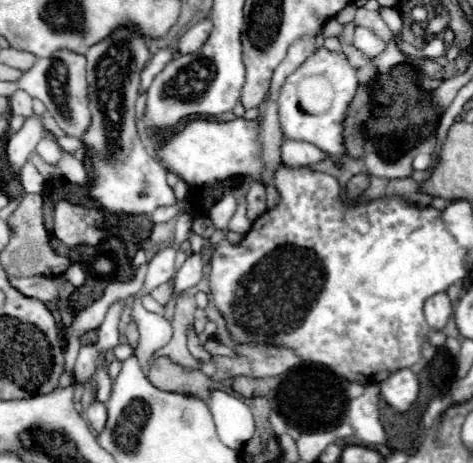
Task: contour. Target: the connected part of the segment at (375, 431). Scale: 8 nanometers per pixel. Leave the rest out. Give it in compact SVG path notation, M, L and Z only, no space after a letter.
M369 384L363 396L349 402L347 418L351 428L355 430L355 436L363 444L377 446L387 442L385 430L379 420L379 386L377 384Z

